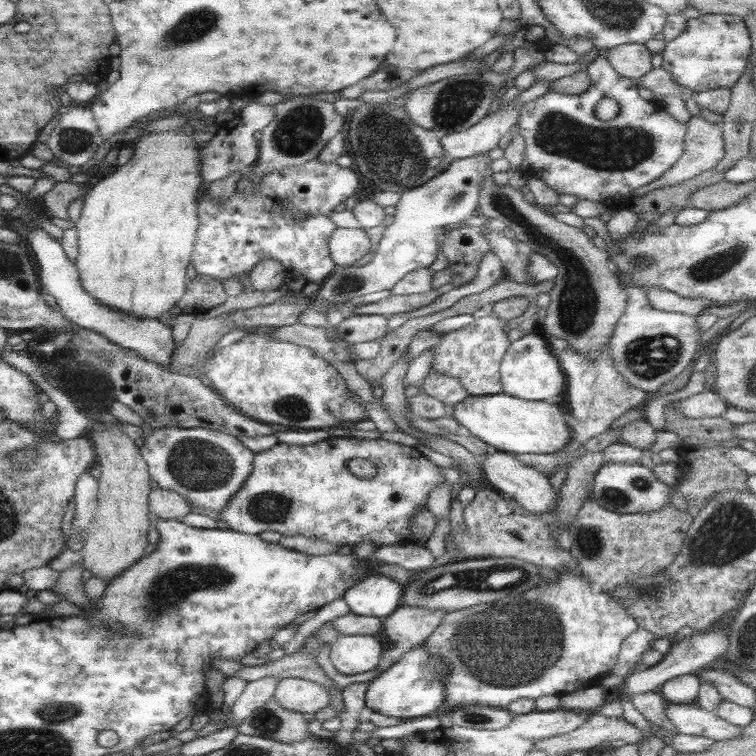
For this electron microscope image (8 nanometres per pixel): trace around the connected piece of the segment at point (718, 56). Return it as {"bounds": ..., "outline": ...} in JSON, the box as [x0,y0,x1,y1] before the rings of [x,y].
{"bounds":[660,15,750,92],"outline":[[[703,15],[690,18],[685,22],[685,30],[676,38],[668,40],[663,46],[662,63],[660,67],[669,73],[669,76],[679,86],[683,85],[693,92],[713,90],[714,88],[730,88],[737,77],[745,70],[750,55],[750,37],[742,19],[728,15]]]}

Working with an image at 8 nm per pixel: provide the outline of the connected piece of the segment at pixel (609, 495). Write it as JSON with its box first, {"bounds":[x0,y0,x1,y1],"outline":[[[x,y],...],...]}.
{"bounds":[589,462,670,515],"outline":[[[603,462],[593,477],[589,492],[589,498],[596,500],[601,508],[619,515],[653,513],[665,505],[670,505],[669,487],[655,480],[652,470],[640,464]]]}

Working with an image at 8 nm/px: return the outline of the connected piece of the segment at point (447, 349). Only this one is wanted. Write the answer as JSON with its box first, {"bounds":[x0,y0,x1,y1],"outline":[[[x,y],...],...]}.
{"bounds":[430,317,509,396],"outline":[[[479,317],[467,326],[443,333],[439,342],[433,344],[430,370],[459,381],[462,389],[471,396],[501,393],[498,366],[503,353],[509,346],[507,333],[503,332],[503,322],[495,317]]]}

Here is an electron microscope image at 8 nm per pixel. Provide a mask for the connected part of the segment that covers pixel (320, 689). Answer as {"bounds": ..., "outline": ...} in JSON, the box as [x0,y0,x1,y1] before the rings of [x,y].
{"bounds":[272,677,330,714],"outline":[[[299,677],[279,679],[272,697],[281,708],[301,714],[313,714],[330,704],[330,695],[323,685]]]}

